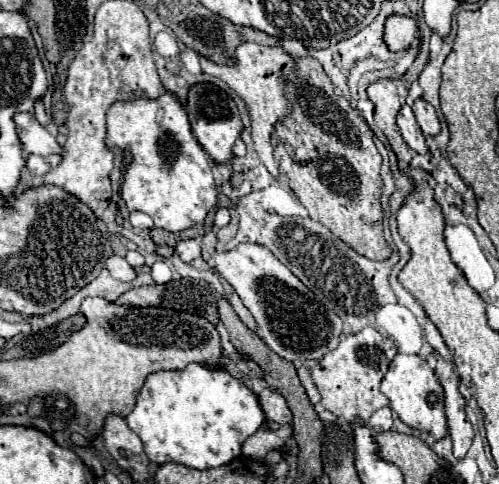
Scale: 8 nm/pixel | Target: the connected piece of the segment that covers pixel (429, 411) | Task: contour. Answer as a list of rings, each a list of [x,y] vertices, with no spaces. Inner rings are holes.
[[[398,353],[390,363],[386,377],[382,379],[380,391],[390,399],[390,409],[412,429],[428,431],[436,441],[448,435],[448,421],[444,415],[444,389],[436,379],[436,373],[426,359],[418,355]]]

